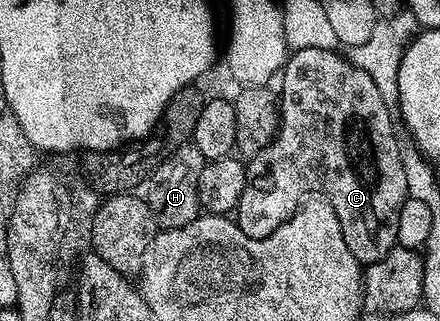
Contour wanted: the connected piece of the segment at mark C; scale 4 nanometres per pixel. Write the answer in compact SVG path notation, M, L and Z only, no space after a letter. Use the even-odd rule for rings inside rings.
M336 49L295 50L285 61L279 81L280 130L265 149L247 162L246 183L234 210L236 225L254 239L270 236L300 208L302 198L309 192L308 185L313 185L316 188L313 190L319 191L334 207L334 215L338 215L338 223L342 223L346 247L350 247L365 266L373 265L396 248L399 212L409 198L404 153L396 142L396 129L392 126L393 110L382 99L382 91L378 91L374 79Z

